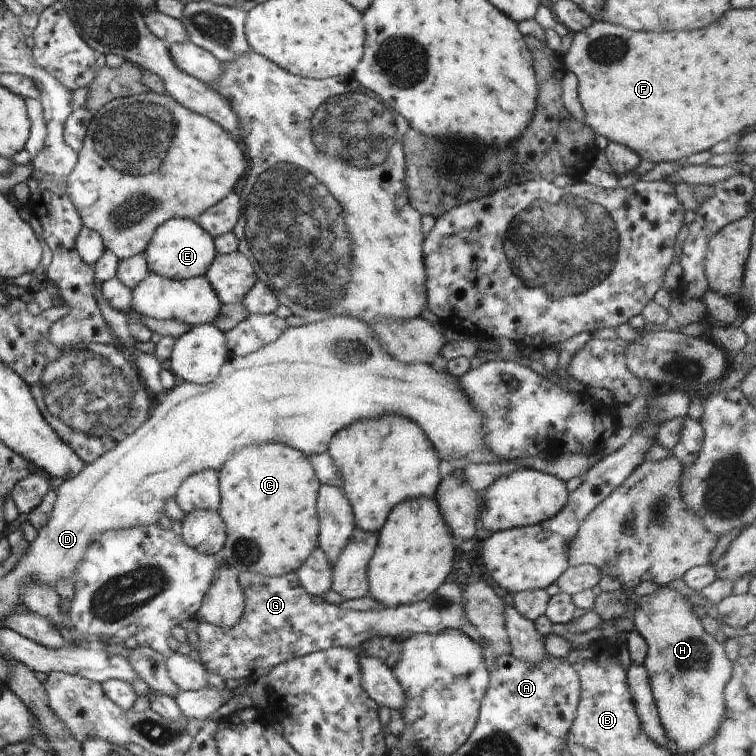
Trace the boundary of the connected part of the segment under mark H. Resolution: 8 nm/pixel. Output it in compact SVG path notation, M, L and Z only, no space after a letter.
M661 586L651 595L633 596L632 611L635 630L647 642L644 661L657 711L669 740L676 742L680 753L689 754L713 739L725 713L724 689L733 671L724 647L702 627L701 620L692 612L693 605L676 588Z

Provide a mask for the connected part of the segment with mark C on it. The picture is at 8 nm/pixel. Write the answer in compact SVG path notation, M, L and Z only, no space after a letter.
M282 443L248 445L225 460L219 470L219 515L225 524L226 540L220 552L222 562L238 572L282 576L297 570L319 544L317 494L321 485L312 463L303 452Z

